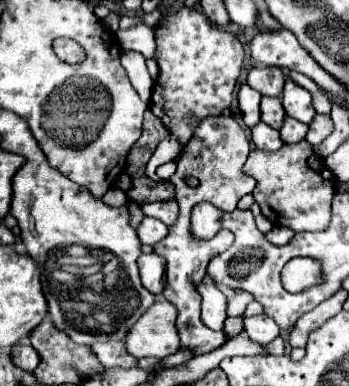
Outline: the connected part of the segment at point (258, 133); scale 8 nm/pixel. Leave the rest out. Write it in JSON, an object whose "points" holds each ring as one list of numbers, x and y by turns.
{"points":[[262,121,258,125,254,125,250,131,252,131,252,141,254,141,254,145,258,149,276,151,276,149,280,149,284,145,282,139,280,139,280,133,276,129,272,129,270,125,262,123]]}

